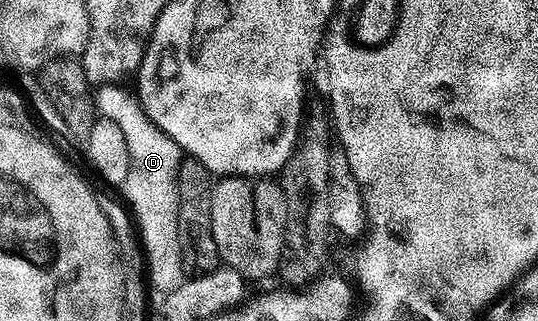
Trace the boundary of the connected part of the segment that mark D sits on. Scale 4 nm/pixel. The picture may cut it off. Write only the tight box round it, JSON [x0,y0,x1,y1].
[95,84,186,295]

